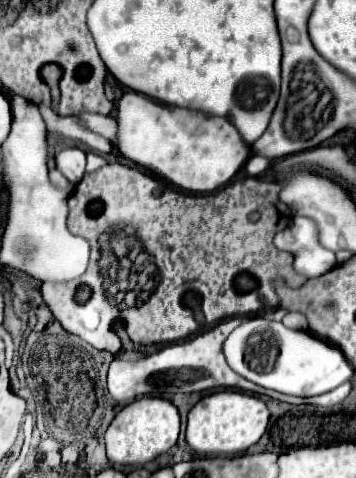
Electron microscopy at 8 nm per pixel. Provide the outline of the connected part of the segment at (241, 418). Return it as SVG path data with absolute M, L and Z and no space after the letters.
M222 390L204 396L190 412L186 426L186 442L200 456L236 456L254 446L266 432L270 412L266 404L236 390Z

